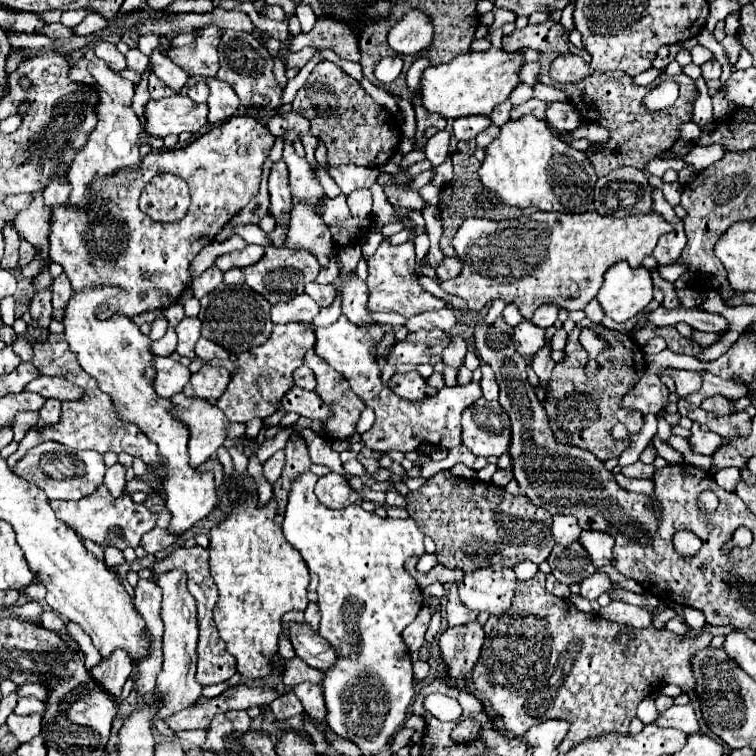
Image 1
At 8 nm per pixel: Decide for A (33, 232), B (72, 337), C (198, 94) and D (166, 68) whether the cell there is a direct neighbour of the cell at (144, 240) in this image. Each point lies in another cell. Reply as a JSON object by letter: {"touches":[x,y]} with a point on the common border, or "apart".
{"A":{"touches":[48,238]},"B":{"touches":[103,284]},"C":"apart","D":"apart"}

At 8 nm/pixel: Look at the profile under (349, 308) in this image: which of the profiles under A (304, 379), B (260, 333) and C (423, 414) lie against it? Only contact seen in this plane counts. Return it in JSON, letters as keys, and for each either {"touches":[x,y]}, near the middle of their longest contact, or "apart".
{"A":"apart","B":"apart","C":{"touches":[358,324]}}

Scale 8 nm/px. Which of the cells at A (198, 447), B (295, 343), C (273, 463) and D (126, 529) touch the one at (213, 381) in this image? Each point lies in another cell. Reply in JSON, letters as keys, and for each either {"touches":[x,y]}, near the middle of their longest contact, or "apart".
{"A":{"touches":[193,396]},"B":{"touches":[226,386]},"C":"apart","D":"apart"}

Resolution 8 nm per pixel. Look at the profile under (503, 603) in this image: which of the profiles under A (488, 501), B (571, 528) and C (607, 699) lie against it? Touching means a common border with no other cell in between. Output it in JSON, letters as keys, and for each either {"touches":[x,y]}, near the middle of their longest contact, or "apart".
{"A":{"touches":[489,565]},"B":"apart","C":{"touches":[511,601]}}

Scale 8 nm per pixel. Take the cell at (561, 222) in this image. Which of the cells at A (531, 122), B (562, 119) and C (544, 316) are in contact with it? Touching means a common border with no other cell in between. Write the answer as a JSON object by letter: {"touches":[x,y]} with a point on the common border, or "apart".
{"A":{"touches":[552,211]},"B":"apart","C":{"touches":[541,305]}}

